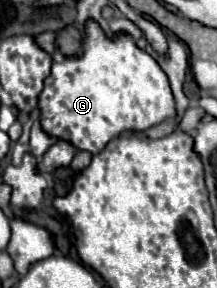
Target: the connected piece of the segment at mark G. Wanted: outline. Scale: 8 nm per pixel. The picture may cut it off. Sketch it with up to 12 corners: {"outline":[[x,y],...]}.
{"outline":[[86,25],[52,65],[42,129],[100,153],[176,117],[132,37]]}

